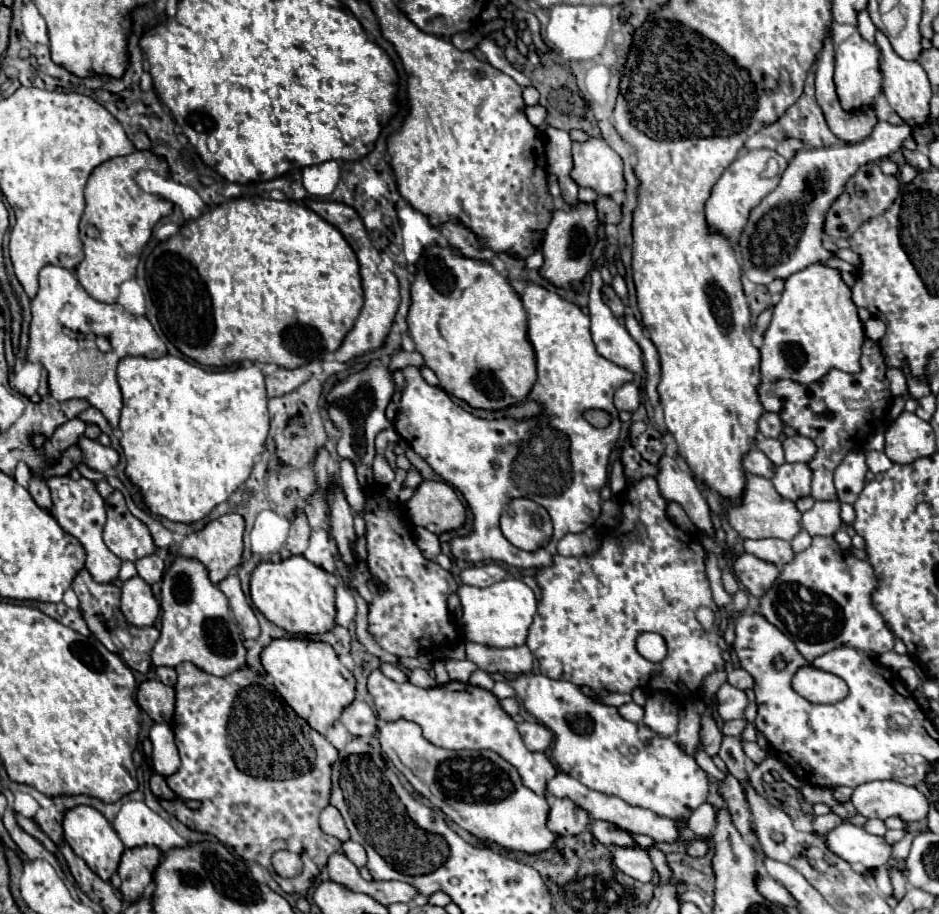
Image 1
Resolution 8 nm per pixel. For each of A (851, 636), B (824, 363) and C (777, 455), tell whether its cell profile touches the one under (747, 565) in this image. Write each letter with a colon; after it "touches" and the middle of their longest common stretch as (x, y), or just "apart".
A: touches (772, 583)
B: apart
C: apart

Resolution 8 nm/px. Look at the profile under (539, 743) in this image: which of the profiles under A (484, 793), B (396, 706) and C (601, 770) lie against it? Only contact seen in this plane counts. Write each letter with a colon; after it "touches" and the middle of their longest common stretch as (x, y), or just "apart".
A: apart
B: touches (525, 744)
C: touches (547, 729)

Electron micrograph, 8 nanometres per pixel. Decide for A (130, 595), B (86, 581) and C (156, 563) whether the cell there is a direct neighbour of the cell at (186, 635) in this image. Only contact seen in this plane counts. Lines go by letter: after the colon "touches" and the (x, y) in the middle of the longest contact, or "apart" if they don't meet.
A: touches (160, 609)
B: touches (153, 648)
C: touches (162, 575)

